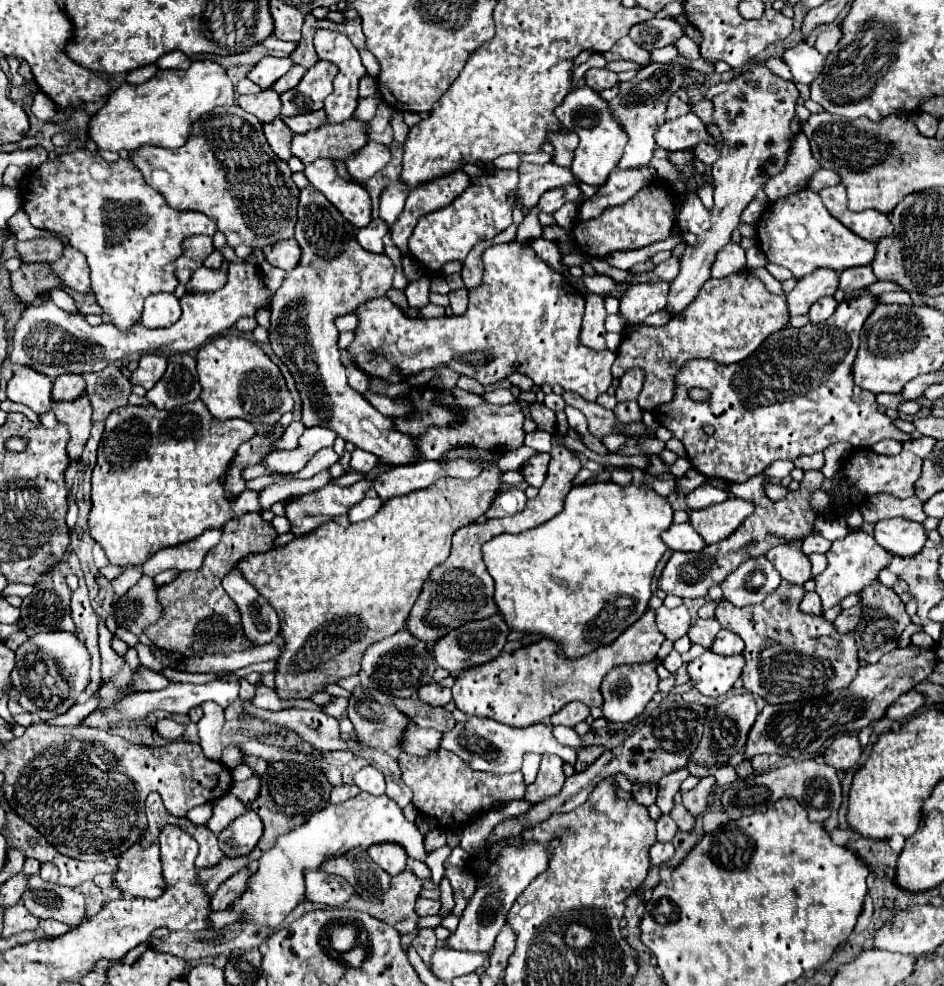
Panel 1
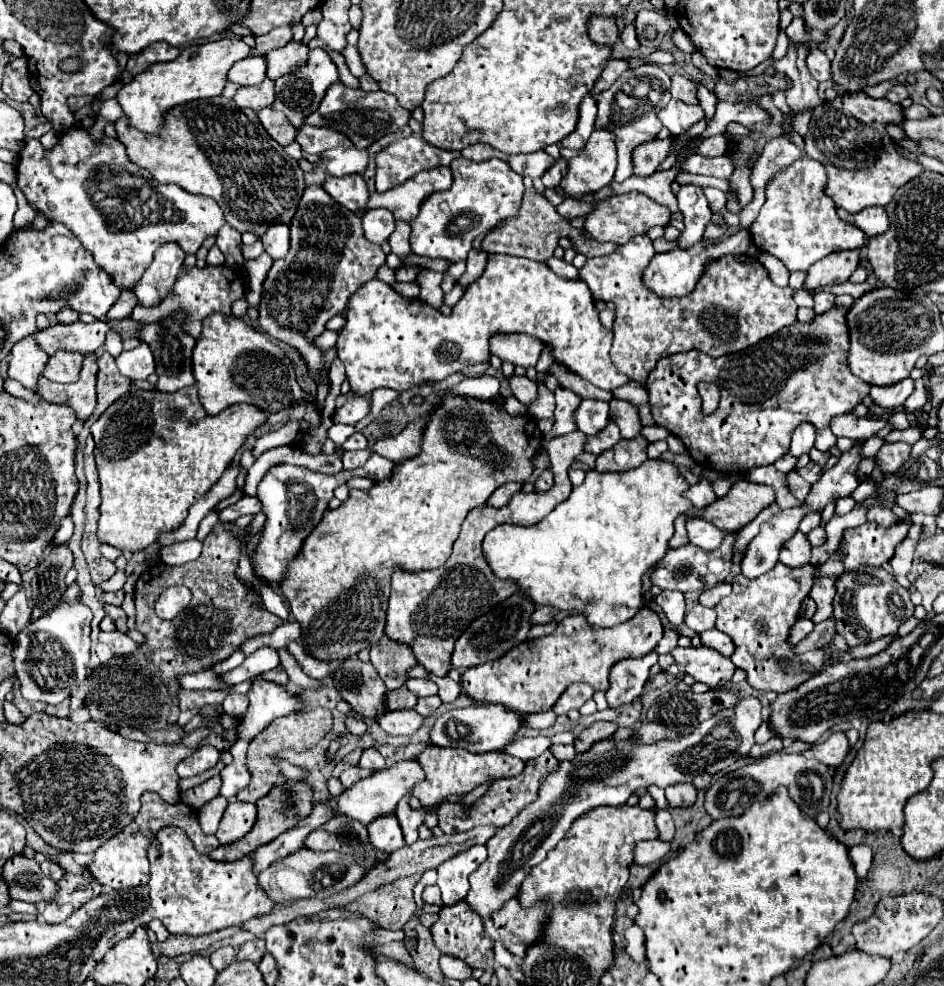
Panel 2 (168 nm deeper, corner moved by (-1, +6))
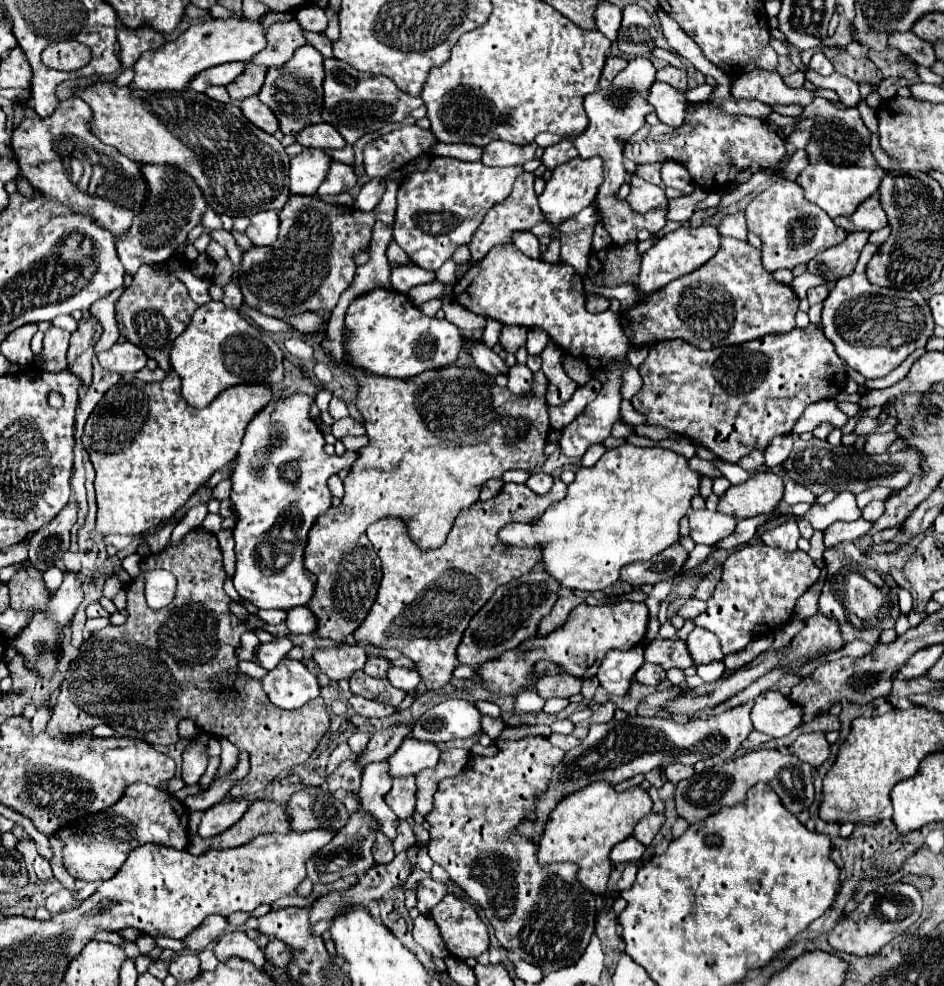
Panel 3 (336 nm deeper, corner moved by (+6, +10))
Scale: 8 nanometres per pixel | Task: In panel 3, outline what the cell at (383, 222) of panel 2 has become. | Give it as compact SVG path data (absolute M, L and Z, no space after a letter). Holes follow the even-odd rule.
M369 179L369 183L361 187L353 205L359 211L373 211L383 193L385 193L385 179Z

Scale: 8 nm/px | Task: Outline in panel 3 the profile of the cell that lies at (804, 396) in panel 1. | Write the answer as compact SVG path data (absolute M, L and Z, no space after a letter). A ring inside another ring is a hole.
M817 325L791 333L765 335L741 345L715 347L711 351L695 349L691 343L679 339L661 341L649 347L643 371L639 369L639 373L643 387L631 399L631 405L637 413L647 417L647 425L659 425L685 435L693 443L711 449L727 463L737 463L753 449L765 451L769 441L777 435L789 435L807 405L821 399L833 399L843 389L845 381L843 361Z

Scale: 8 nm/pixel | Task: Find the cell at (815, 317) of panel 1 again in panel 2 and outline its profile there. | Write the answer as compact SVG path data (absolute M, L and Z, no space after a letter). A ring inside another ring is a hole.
M826 291L816 293L814 295L814 311L816 311L816 315L820 315L820 313L828 311L830 307L834 307L834 299L836 299L834 293L826 293Z

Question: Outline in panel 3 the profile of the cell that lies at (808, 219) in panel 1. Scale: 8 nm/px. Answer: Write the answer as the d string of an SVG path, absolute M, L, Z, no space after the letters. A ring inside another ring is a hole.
M789 179L773 181L765 191L755 195L755 199L745 209L747 229L761 239L761 265L773 273L777 269L793 269L799 263L809 263L817 253L839 245L847 235L839 229L823 209L811 205L803 197L803 189Z

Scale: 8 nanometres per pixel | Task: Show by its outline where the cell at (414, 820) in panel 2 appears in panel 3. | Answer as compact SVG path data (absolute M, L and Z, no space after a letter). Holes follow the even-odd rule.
M401 821L399 827L397 827L397 839L393 841L393 849L395 853L401 853L401 851L407 851L409 847L413 847L417 843L415 835L413 835L413 829L409 823Z

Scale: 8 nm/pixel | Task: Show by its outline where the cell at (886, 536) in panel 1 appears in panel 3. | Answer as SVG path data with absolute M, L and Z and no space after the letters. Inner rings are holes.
M871 501L865 509L863 509L863 519L867 521L877 521L881 515L883 515L885 507L883 507L883 501Z

